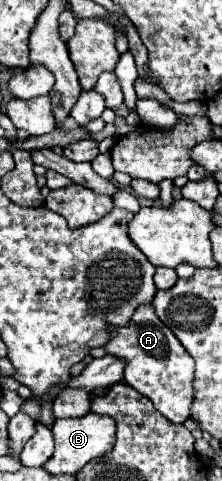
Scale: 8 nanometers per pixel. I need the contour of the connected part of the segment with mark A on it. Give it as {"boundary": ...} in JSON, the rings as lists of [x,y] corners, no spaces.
{"boundary":[[[152,303],[138,307],[128,325],[114,327],[108,343],[104,343],[104,351],[112,357],[124,359],[124,381],[148,397],[166,419],[172,423],[184,423],[190,417],[194,361],[174,333],[158,319]]]}

